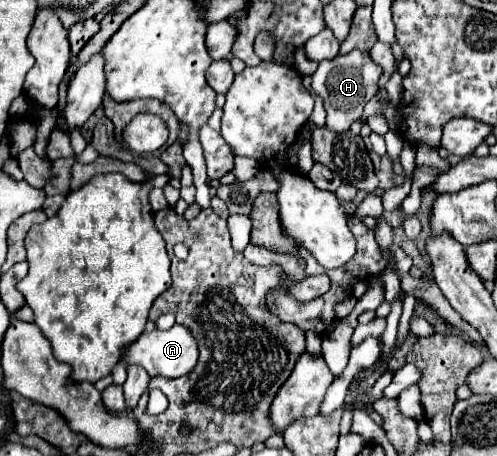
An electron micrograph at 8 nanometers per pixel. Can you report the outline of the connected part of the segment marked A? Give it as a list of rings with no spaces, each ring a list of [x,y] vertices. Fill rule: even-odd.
[[[175,324],[169,330],[153,330],[143,332],[139,340],[135,340],[127,352],[123,354],[123,360],[127,364],[139,364],[143,366],[151,376],[165,376],[165,378],[179,378],[187,376],[191,368],[195,368],[199,360],[199,348],[195,344],[195,336],[191,336],[191,330],[187,326]]]

